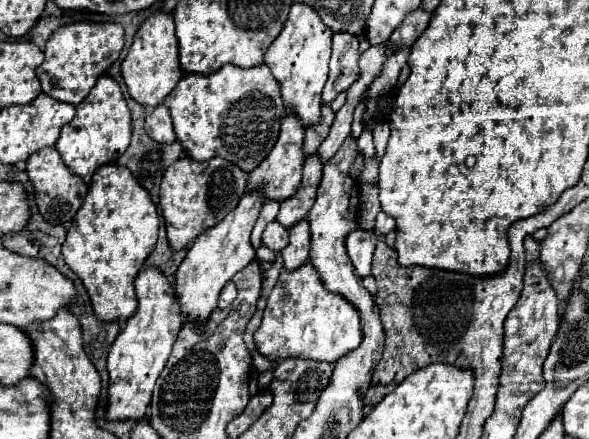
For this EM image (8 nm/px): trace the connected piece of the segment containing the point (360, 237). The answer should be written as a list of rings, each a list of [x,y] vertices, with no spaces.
[[[355,230],[351,232],[351,236],[347,236],[347,254],[361,278],[367,278],[371,274],[375,244],[377,238],[371,230]]]

